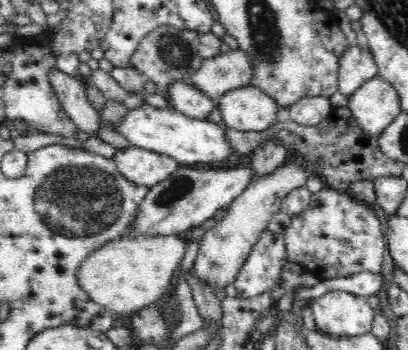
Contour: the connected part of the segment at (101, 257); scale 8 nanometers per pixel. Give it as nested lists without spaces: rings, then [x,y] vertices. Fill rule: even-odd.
[[[136,235],[110,241],[102,249],[90,253],[90,257],[80,265],[76,273],[78,285],[90,301],[112,311],[112,315],[124,317],[136,313],[168,293],[168,283],[172,281],[176,265],[184,259],[186,247],[188,241],[180,241],[176,235]]]

